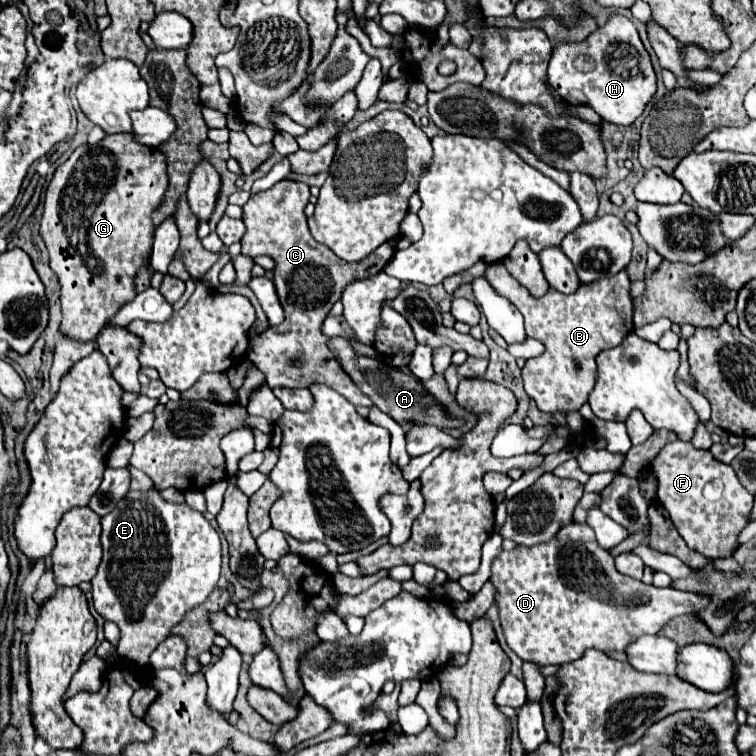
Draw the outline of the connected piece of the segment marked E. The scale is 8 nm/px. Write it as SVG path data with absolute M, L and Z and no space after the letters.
M129 490L121 502L111 510L111 514L101 518L101 548L103 560L95 578L93 588L93 608L105 618L119 626L121 640L117 654L133 664L149 666L149 656L161 644L169 630L181 622L187 610L205 602L209 592L217 586L221 572L221 540L217 530L203 518L201 512L189 508L185 502L167 502L161 498L159 490Z

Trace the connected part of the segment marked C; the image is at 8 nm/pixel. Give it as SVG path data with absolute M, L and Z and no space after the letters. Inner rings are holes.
M281 180L269 190L253 194L243 206L243 222L247 226L247 232L241 240L243 254L265 254L273 258L273 284L285 310L285 320L279 326L269 326L263 334L251 340L247 356L265 374L269 388L309 388L311 384L319 382L339 392L353 406L371 408L373 402L365 394L361 394L355 382L345 374L345 370L341 370L337 356L329 348L331 338L321 332L321 326L333 304L341 298L345 286L349 286L349 282L379 274L393 256L393 248L389 244L381 244L361 262L345 262L337 258L325 244L319 244L311 236L307 218L303 214L307 202L307 184ZM291 356L299 356L301 364L291 364Z

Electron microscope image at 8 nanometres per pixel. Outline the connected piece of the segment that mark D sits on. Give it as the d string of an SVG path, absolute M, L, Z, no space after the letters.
M575 520L569 522L569 526L563 526L553 542L537 544L533 548L517 546L513 550L501 550L491 566L489 582L491 580L497 590L495 602L499 606L499 620L509 648L523 662L533 662L537 666L575 662L589 648L603 652L625 650L639 636L657 634L671 618L691 614L693 610L701 610L709 604L709 598L705 596L647 586L641 580L619 574L613 556L597 544L593 530L587 524L577 524Z

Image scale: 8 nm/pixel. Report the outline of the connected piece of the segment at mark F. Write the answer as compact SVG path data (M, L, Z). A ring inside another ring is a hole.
M681 440L669 442L657 458L653 458L651 470L657 476L657 500L669 512L671 522L687 546L707 558L731 556L737 534L747 526L747 516L753 506L735 470L715 460L711 452L697 450ZM707 486L713 486L711 494L707 494Z

